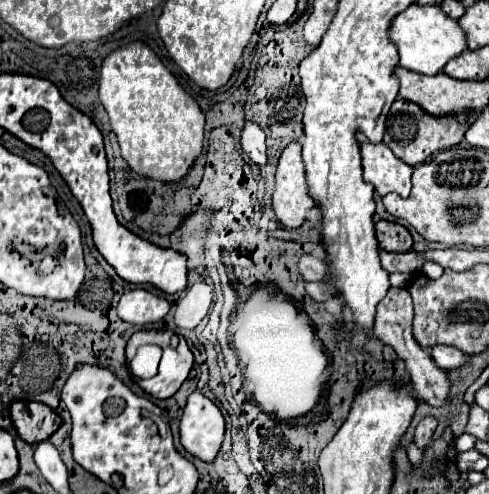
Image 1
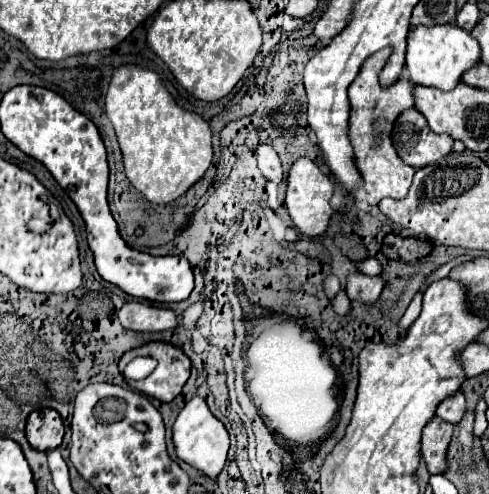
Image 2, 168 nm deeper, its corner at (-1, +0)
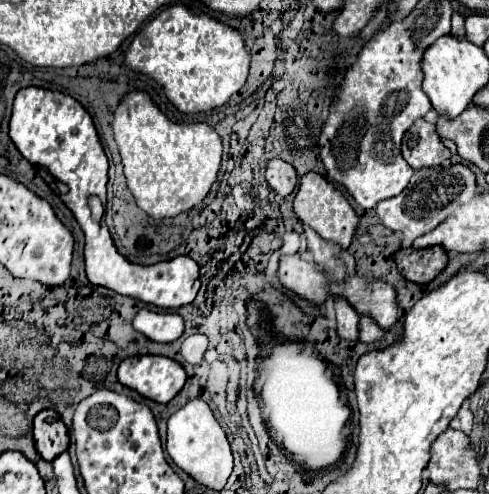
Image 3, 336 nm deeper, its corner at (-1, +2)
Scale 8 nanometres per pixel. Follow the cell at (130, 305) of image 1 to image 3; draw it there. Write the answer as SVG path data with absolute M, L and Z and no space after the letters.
M142 308L136 312L132 326L154 342L174 342L184 330L184 320L176 312L154 312Z

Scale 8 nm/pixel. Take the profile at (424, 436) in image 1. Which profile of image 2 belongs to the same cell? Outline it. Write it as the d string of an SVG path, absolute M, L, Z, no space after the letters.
M432 418L422 432L422 458L428 466L430 474L444 474L446 472L446 452L452 440L454 426L444 422L442 418Z

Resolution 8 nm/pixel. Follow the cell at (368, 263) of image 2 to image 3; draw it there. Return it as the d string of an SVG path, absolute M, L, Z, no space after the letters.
M308 172L300 178L300 184L294 196L294 214L302 224L316 230L324 240L336 242L344 250L348 250L352 242L352 234L358 226L358 216L348 204L348 200L342 196L342 192L336 192L336 188L318 172Z

